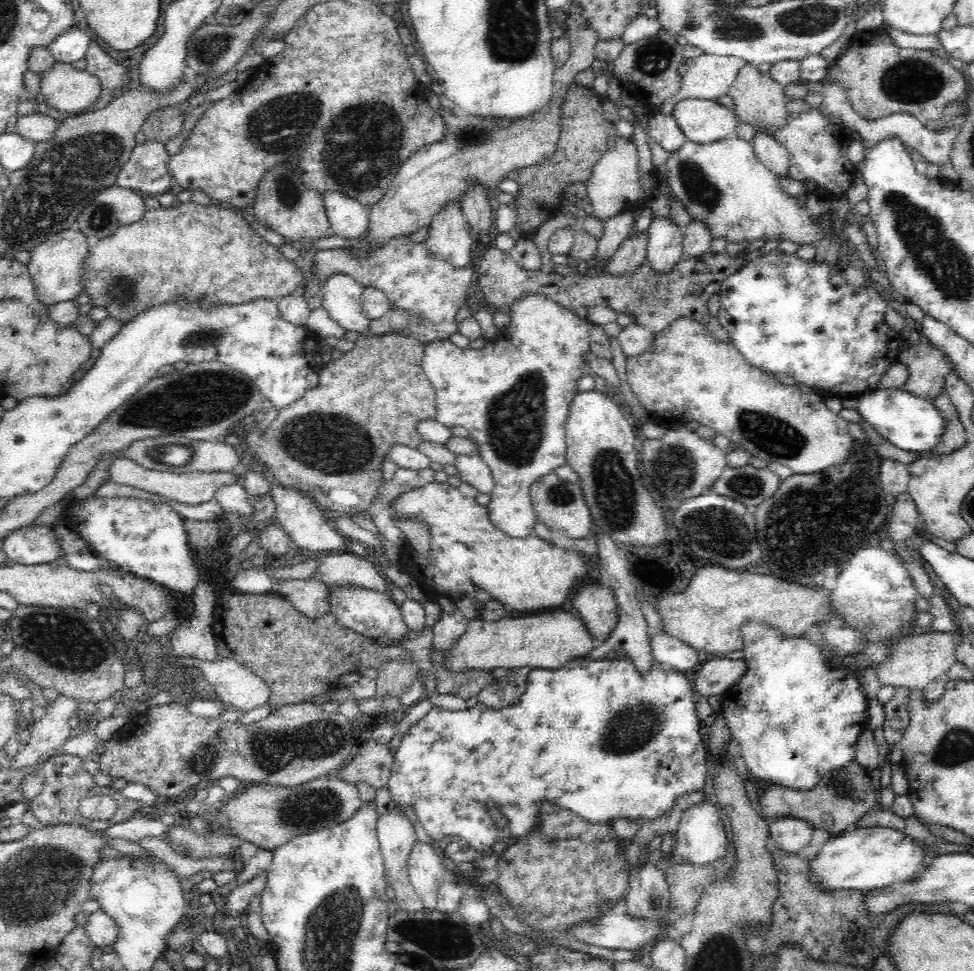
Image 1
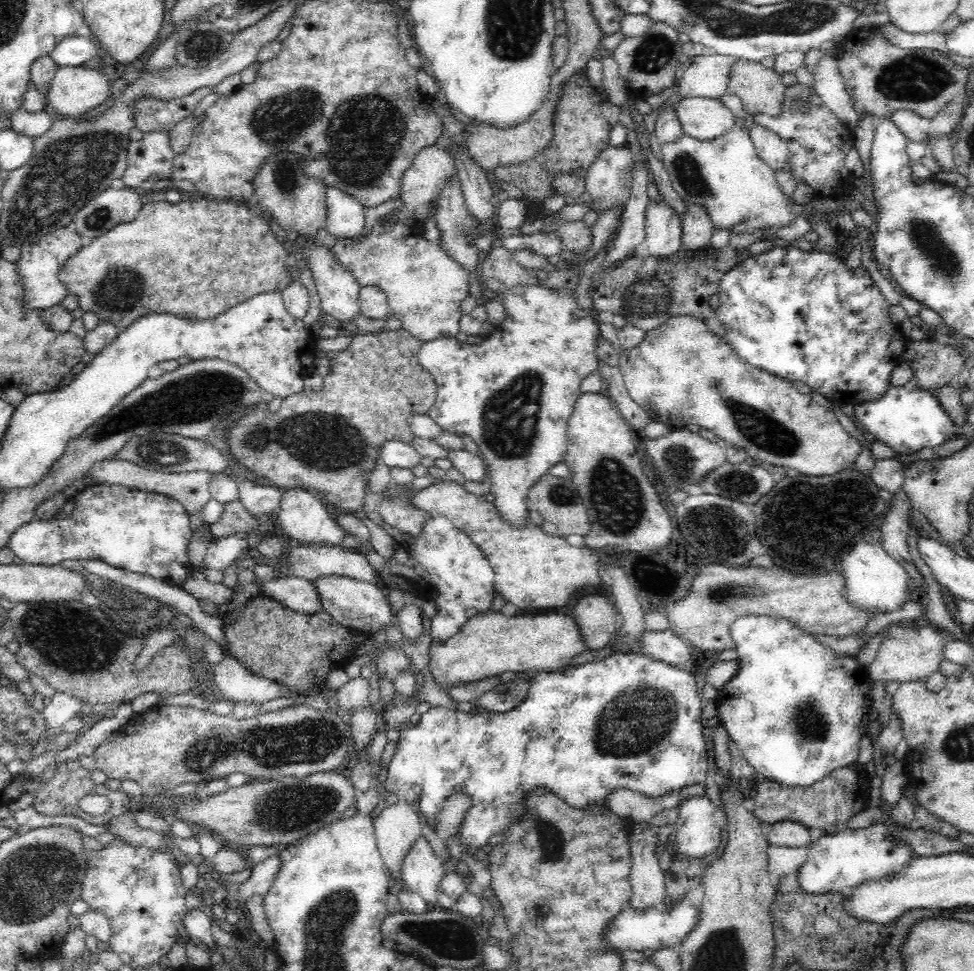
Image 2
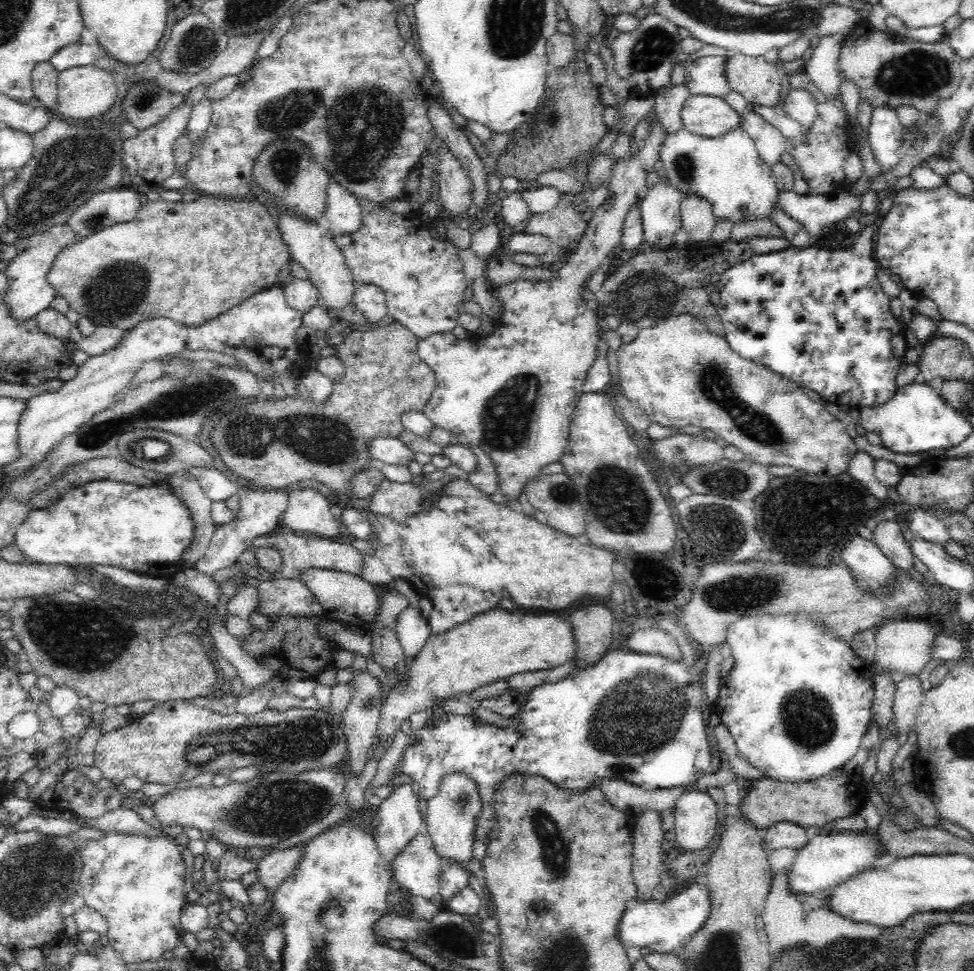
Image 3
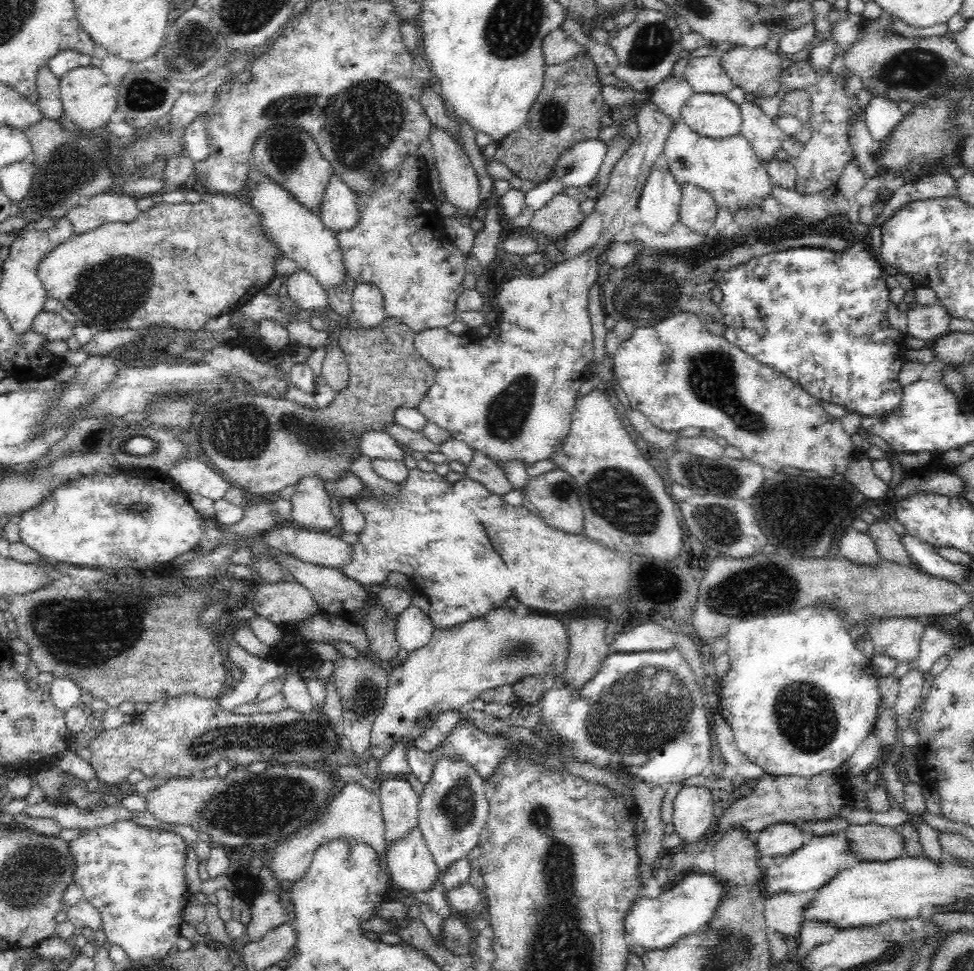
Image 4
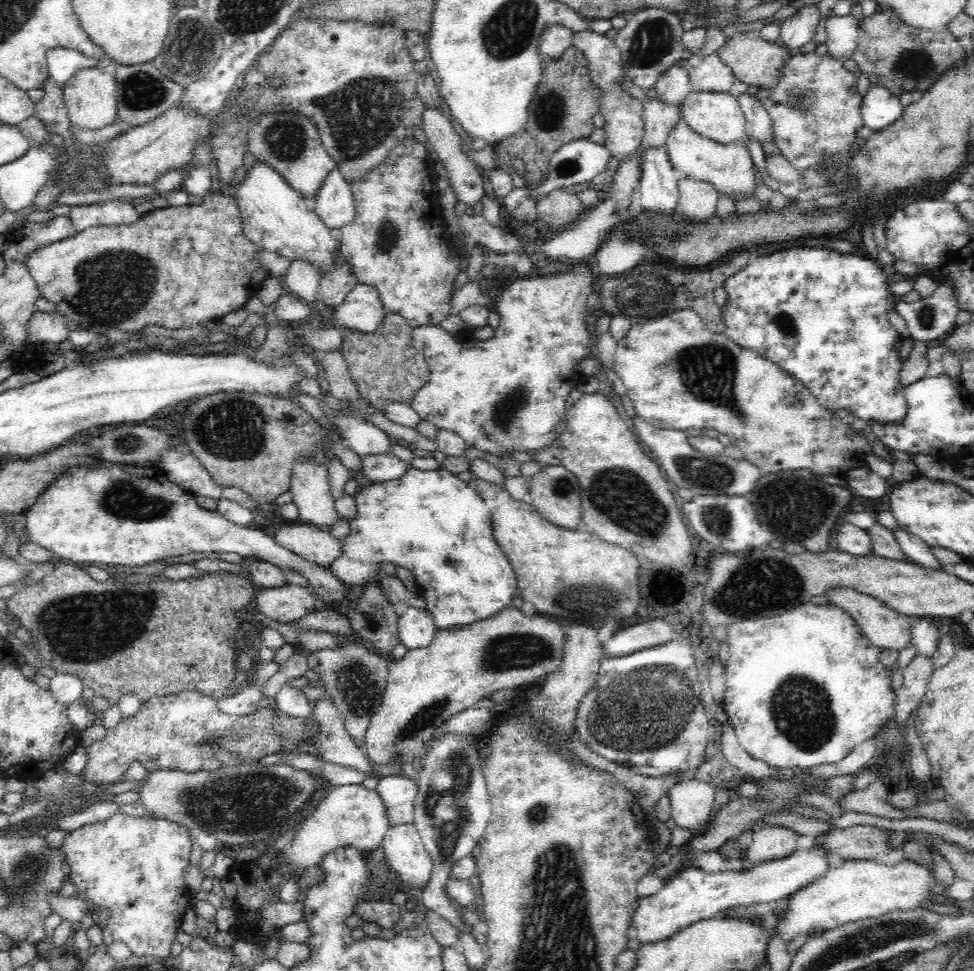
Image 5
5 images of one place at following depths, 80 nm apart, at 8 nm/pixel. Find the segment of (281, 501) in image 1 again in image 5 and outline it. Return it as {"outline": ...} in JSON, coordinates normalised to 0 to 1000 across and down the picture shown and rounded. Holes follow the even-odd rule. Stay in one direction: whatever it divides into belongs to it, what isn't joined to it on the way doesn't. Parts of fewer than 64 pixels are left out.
{"outline":[[[308,473],[301,480],[300,486],[298,504],[307,532],[304,538],[332,545],[341,543],[348,536],[348,530],[343,524],[343,514],[339,510],[339,498],[336,492],[335,479],[326,478],[324,474],[320,473]]]}

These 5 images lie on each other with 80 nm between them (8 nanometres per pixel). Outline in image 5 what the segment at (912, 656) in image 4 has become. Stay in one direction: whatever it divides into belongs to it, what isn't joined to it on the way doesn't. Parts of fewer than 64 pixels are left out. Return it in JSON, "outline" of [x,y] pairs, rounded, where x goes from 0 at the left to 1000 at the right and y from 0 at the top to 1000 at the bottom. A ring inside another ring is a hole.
{"outline":[[[869,605],[854,606],[848,613],[848,616],[873,631],[873,634],[877,636],[881,646],[885,648],[897,666],[901,666],[903,669],[921,669],[924,671],[935,663],[935,643],[937,636],[921,631],[910,625],[908,621],[903,621],[903,618]]]}

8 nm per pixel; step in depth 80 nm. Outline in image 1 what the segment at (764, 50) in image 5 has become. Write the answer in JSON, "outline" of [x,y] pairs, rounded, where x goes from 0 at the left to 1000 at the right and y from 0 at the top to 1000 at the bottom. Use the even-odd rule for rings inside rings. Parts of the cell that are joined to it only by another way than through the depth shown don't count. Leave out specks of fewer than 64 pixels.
{"outline":[[[764,67],[758,74],[754,84],[748,89],[747,98],[754,106],[754,117],[758,126],[769,128],[775,137],[786,137],[794,140],[794,136],[808,127],[805,90],[793,81],[791,76],[781,76],[776,68]]]}

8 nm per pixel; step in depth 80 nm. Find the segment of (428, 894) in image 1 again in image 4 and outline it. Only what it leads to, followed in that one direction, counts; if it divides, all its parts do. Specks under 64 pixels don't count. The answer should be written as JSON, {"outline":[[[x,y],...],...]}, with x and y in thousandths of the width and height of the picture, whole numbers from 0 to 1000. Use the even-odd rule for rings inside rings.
{"outline":[[[430,852],[424,853],[414,866],[402,868],[394,881],[396,896],[407,916],[415,915],[422,921],[437,919],[452,902],[448,886]]]}

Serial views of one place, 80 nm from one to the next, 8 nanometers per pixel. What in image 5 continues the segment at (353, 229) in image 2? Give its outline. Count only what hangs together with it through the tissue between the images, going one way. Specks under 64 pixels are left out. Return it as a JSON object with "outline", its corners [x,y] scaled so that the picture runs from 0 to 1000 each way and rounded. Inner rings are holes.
{"outline":[[[347,173],[337,178],[318,209],[320,216],[340,239],[350,237],[366,225],[360,188],[351,182]]]}

